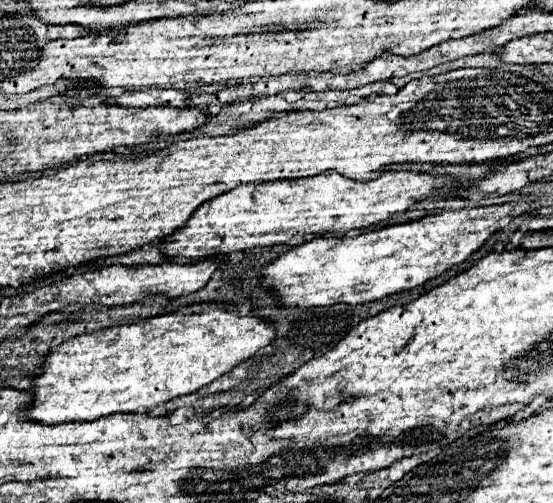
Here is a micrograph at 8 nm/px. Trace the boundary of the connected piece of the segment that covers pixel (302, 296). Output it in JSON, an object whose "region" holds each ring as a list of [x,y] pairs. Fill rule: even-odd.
{"region":[[[511,201],[511,203],[501,203],[501,205],[487,205],[487,207],[473,207],[473,209],[459,209],[459,211],[441,211],[435,215],[427,215],[417,221],[401,223],[401,225],[385,225],[355,237],[335,237],[335,235],[325,235],[311,239],[303,245],[291,247],[285,251],[277,261],[269,263],[263,269],[263,285],[271,287],[273,291],[279,293],[281,303],[287,307],[323,307],[323,305],[335,305],[335,303],[345,303],[345,305],[361,305],[369,301],[379,301],[391,293],[399,293],[405,289],[413,289],[421,283],[425,283],[431,277],[441,275],[443,271],[451,269],[453,265],[465,261],[473,251],[477,251],[483,241],[507,227],[513,217],[527,213],[527,201]]]}

